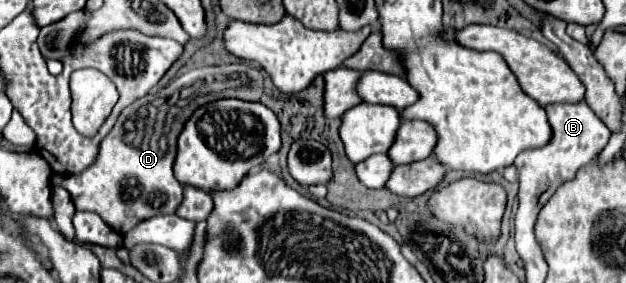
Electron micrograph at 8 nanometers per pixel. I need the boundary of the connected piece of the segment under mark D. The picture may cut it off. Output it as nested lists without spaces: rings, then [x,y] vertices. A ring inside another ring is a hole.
[[[245,61],[223,67],[201,67],[171,81],[165,91],[147,95],[131,103],[109,135],[101,141],[97,159],[79,175],[63,179],[77,211],[97,213],[117,233],[127,233],[137,221],[159,213],[175,213],[183,199],[183,185],[173,177],[173,157],[177,153],[177,133],[191,117],[193,109],[221,97],[259,101],[263,93],[263,75],[255,65]]]

